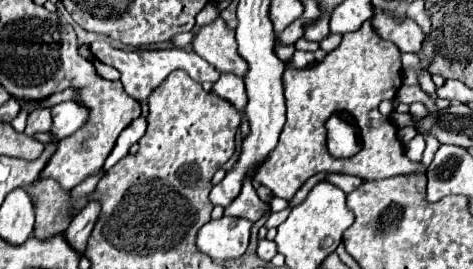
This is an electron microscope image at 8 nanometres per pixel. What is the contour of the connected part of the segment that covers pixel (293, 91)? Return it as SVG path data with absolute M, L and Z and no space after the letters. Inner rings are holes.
M371 18L357 30L349 32L343 36L341 44L321 60L321 64L309 66L309 68L287 68L283 74L283 84L285 84L285 100L287 100L287 122L285 128L279 136L277 148L263 160L263 164L257 168L255 180L269 188L273 196L291 200L293 194L305 184L307 178L311 178L317 172L339 172L339 174L351 174L359 176L361 180L377 180L377 178L391 178L397 174L409 174L409 172L425 172L425 168L419 162L411 162L405 156L405 148L397 138L397 126L393 124L391 118L385 118L379 114L377 106L381 100L391 100L395 98L397 90L401 88L401 52L395 44L389 44L383 40L371 26ZM333 114L347 114L355 126L359 128L361 134L361 148L353 158L349 160L337 160L329 156L327 152L327 132L325 132L325 122Z

